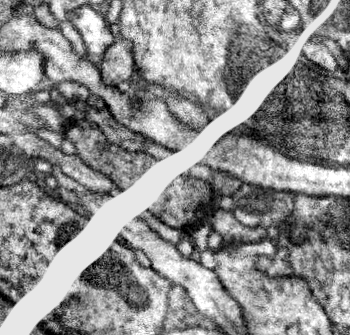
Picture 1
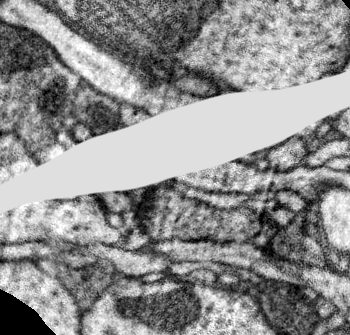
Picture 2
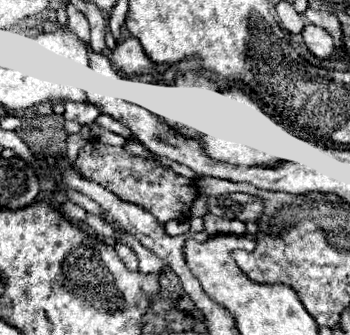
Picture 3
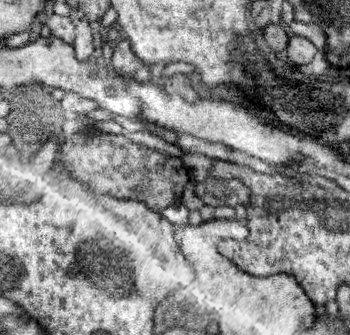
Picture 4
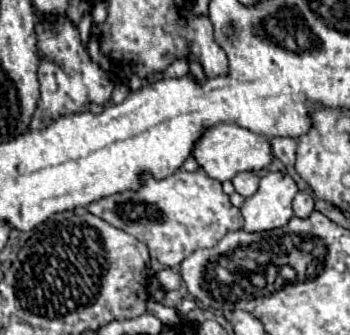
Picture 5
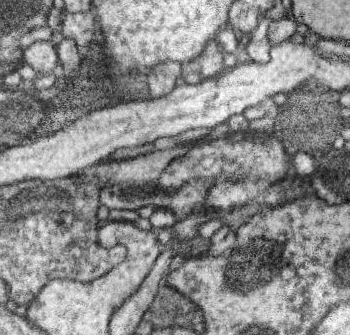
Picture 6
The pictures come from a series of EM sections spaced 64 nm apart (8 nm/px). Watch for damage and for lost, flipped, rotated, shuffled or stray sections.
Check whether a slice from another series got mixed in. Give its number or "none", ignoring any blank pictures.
5

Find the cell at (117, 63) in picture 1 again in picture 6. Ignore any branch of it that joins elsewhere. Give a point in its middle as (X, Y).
(209, 64)

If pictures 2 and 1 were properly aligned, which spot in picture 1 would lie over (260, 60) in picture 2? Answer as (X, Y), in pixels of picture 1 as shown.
(164, 32)

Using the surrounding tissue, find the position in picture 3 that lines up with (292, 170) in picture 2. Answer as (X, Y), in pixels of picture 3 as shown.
(109, 67)

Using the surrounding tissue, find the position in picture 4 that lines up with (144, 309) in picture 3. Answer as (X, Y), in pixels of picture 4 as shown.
(159, 297)

